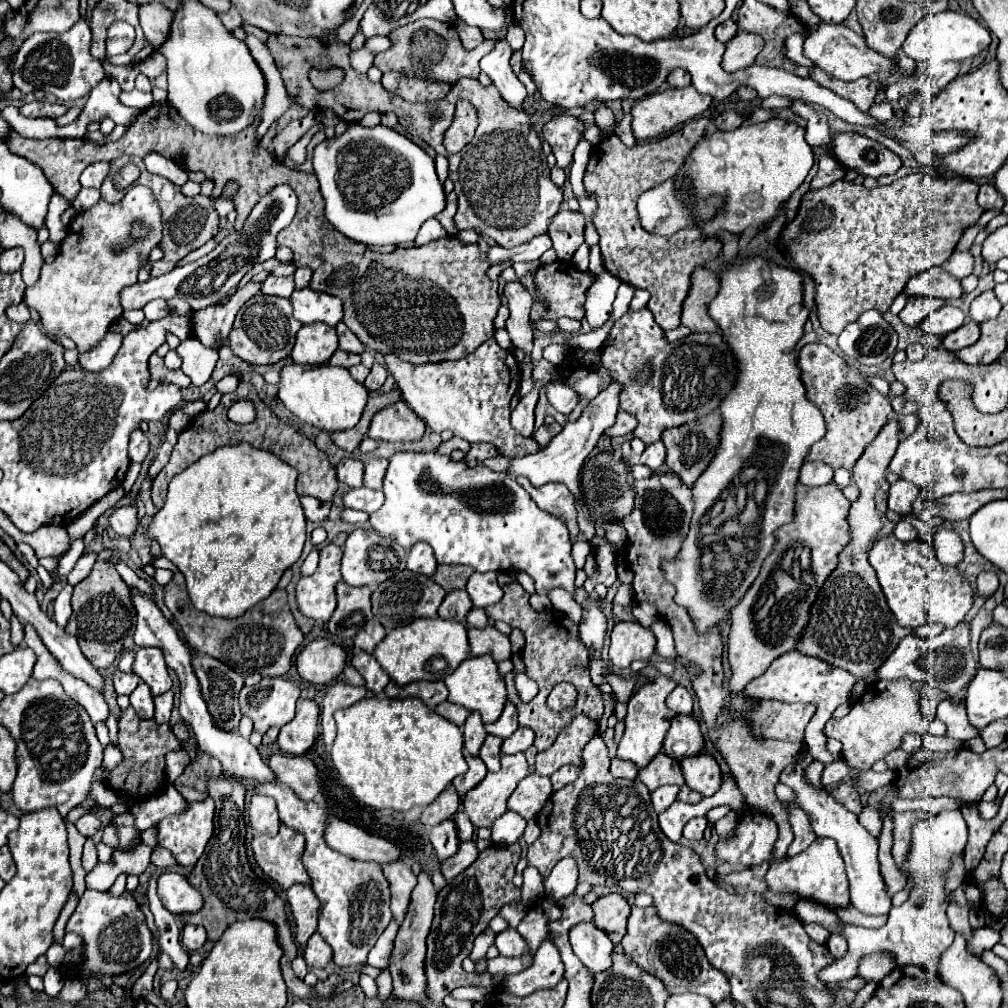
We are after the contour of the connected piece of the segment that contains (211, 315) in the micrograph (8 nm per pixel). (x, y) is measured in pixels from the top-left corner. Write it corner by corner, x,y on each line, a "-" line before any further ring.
248,282
244,288
238,288
224,304
208,306
204,310
194,312
194,336
212,350
220,350
220,342
224,342
232,330
236,312
242,304
260,292
260,284

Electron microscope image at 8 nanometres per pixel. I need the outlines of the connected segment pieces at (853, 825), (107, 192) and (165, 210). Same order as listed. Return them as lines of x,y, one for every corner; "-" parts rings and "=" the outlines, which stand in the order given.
788,764
780,774
780,782
796,792
796,804
808,814
814,832
818,836
828,836
836,840
838,850
846,862
852,906
868,916
888,914
892,904
890,904
890,896
884,890
884,882
878,870
878,840
858,822
858,816
848,812
842,804
838,804
826,788
814,788
808,782
806,770
800,764
=
108,176
108,178
104,180
100,192
102,192
102,198
104,198
106,202
120,202
120,198
126,194
126,190
118,190
118,188
114,186
112,176
=
122,156
122,158
116,158
114,162
110,162
112,172
120,172
126,164
136,164
140,168
140,178
136,180
136,184
152,188
154,196
158,196
158,204
160,204
160,210
162,210
162,228
164,228
162,242
160,242
160,248
164,252
164,268
152,268
150,276
160,276
160,274
166,274
166,272
174,270
178,260
182,260
188,252
204,246
210,238
214,238
218,234
218,222
220,222
218,220
218,212
214,208
212,198
206,198
202,194
184,196
180,192
180,186
172,184
170,180
166,180
162,176
150,174
146,170
146,166
144,166
144,160
138,158
138,156

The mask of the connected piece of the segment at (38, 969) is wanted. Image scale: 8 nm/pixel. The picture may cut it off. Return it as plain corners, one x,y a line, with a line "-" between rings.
45,955
40,956
34,963
30,964
25,972
26,976
37,975
43,977
48,971
50,965
48,964

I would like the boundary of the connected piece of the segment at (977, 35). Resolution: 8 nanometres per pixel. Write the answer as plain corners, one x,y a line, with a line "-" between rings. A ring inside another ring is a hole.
944,10
938,14
924,16
908,34
902,44
902,52
914,58
916,62
922,60
966,60
990,46
990,32
972,16
964,12

